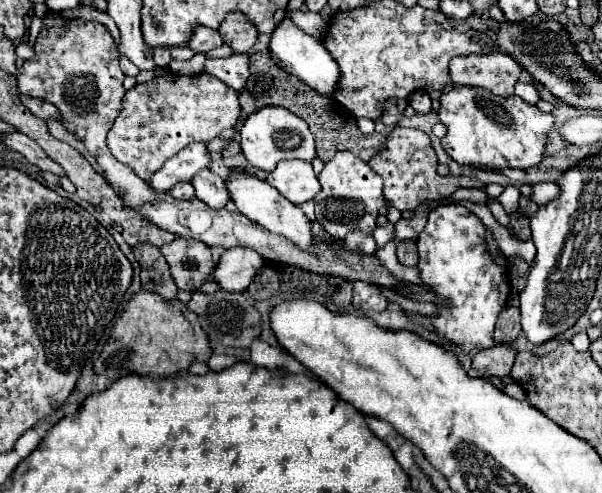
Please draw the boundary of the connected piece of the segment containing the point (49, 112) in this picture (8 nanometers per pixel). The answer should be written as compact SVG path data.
M20 95L20 99L36 117L40 117L44 121L48 121L48 119L60 121L60 111L52 103L46 103L46 101L40 101L40 99L28 99L26 95Z

